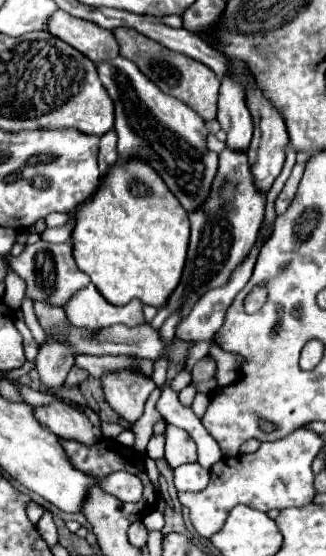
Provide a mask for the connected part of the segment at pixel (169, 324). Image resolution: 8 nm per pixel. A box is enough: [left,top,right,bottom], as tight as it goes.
[161,314,179,342]

